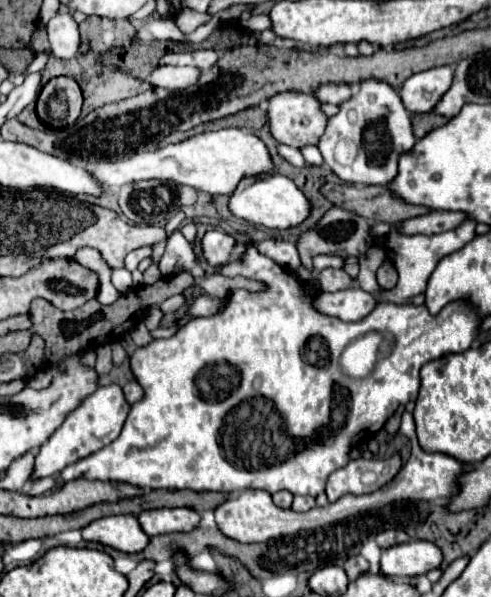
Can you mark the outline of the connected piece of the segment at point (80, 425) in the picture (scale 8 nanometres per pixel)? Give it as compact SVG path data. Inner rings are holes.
M109 383L109 385L99 387L95 393L85 397L81 401L81 405L67 415L63 425L47 439L47 443L41 445L39 455L35 457L35 467L33 467L31 479L37 481L37 479L43 479L43 477L55 475L65 465L71 465L73 461L79 461L79 459L95 453L97 449L103 449L111 441L115 441L119 437L123 425L125 425L129 411L131 411L131 405L127 403L127 399L123 395L121 385Z

